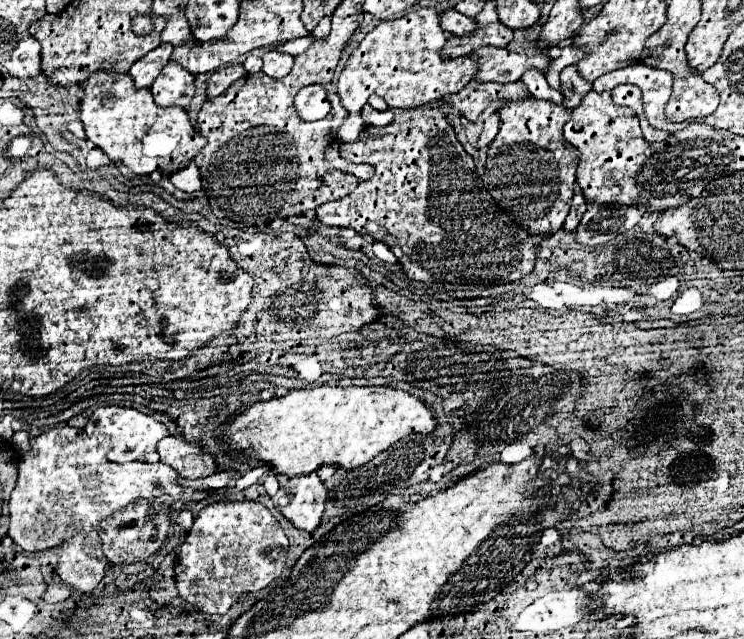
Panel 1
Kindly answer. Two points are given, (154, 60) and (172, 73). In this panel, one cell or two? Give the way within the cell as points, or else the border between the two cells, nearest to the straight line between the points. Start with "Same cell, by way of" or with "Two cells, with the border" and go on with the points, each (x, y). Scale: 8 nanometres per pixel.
Two cells, with the border (151, 88), (151, 85), (159, 76), (159, 73), (161, 73), (163, 67), (165, 67), (165, 65), (170, 60)

